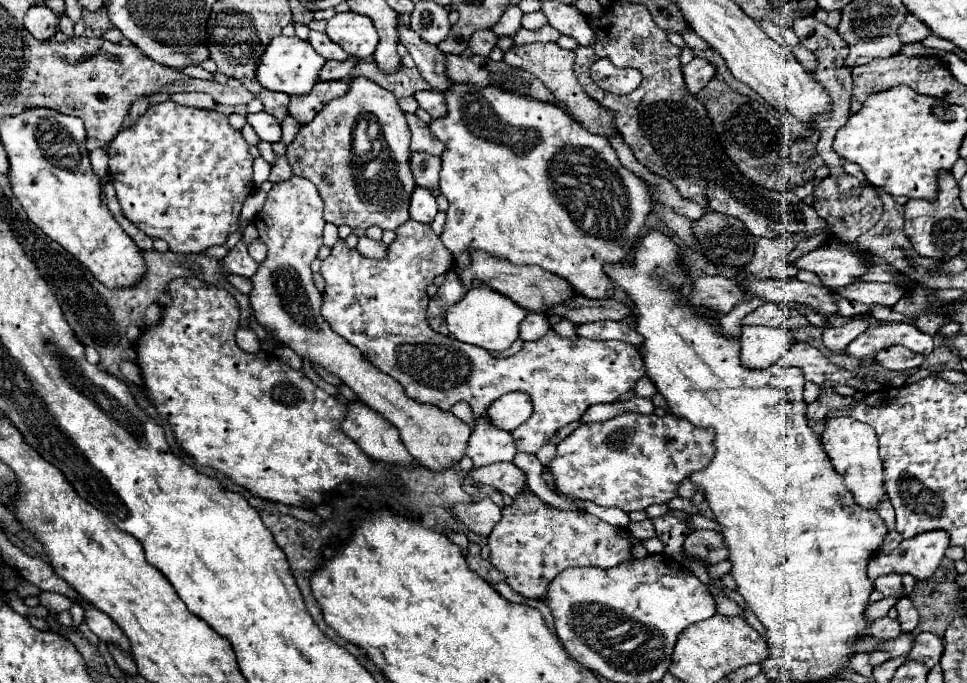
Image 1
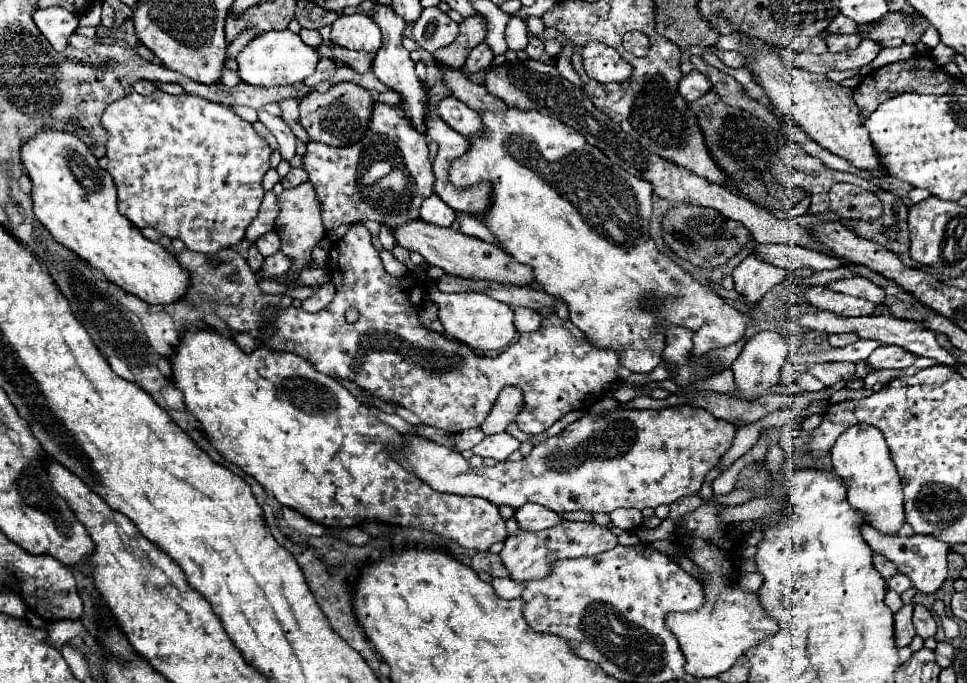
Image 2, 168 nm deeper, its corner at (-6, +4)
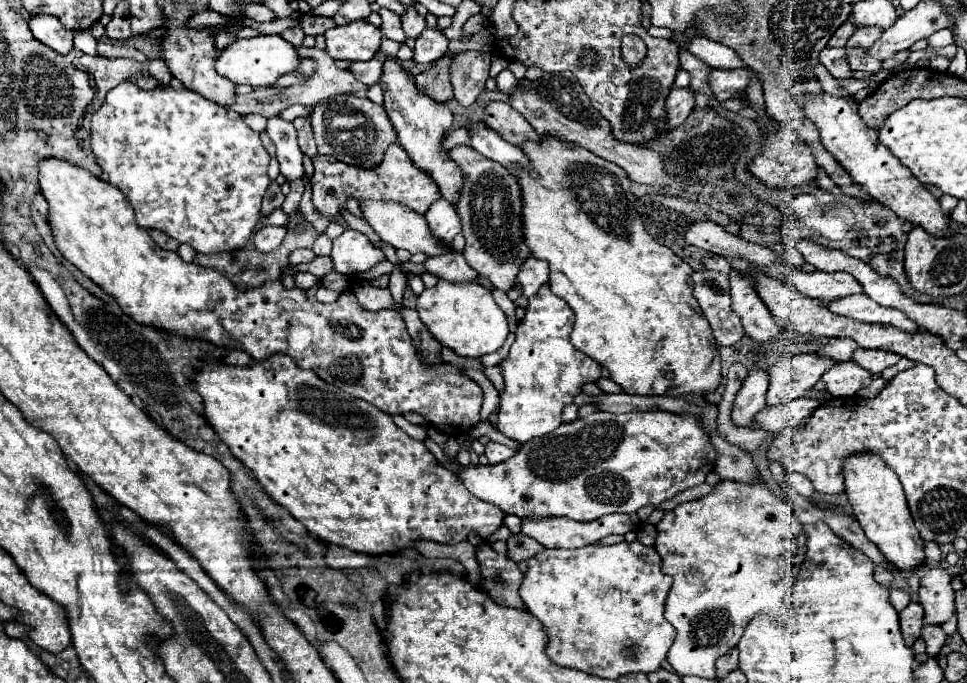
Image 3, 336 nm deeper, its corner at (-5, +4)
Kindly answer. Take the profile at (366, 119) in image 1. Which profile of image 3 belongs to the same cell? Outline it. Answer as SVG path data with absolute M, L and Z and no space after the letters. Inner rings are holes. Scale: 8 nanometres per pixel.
M399 142L389 144L387 152L383 154L381 164L377 164L375 168L357 168L341 160L335 160L333 156L323 156L323 154L317 154L313 158L313 164L315 164L315 172L311 176L313 206L329 222L335 222L343 216L343 210L349 198L355 198L357 202L361 200L399 202L417 214L427 212L429 204L441 198L435 180L427 172L415 166L415 162L409 158L409 154Z

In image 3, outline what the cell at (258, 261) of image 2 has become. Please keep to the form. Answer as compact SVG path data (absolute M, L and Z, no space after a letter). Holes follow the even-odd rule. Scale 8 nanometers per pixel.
M295 272L293 278L295 278L295 286L301 288L301 290L309 290L319 282L319 278L311 272Z

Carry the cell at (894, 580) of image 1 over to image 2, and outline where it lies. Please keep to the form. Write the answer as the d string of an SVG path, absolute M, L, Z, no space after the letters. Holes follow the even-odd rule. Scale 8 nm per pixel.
M874 552L872 554L872 562L874 562L874 568L884 576L884 578L888 578L888 574L890 576L894 576L898 570L896 570L896 566L892 564L892 562L888 562L884 556L878 556L878 552Z

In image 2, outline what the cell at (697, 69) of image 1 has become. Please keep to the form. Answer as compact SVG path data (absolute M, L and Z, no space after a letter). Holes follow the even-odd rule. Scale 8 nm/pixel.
M692 70L690 74L682 76L680 84L678 84L678 94L690 104L694 100L698 100L700 96L704 96L710 90L710 80L706 80L706 76L698 74L696 70Z

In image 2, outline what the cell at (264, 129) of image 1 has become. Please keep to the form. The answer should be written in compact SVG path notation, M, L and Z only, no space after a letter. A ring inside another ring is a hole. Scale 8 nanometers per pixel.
M264 110L258 112L258 118L260 122L274 134L274 138L278 140L280 144L280 154L282 154L282 160L290 162L296 154L296 136L292 134L292 130L288 128L288 124L284 120L280 120L278 116L272 116Z

